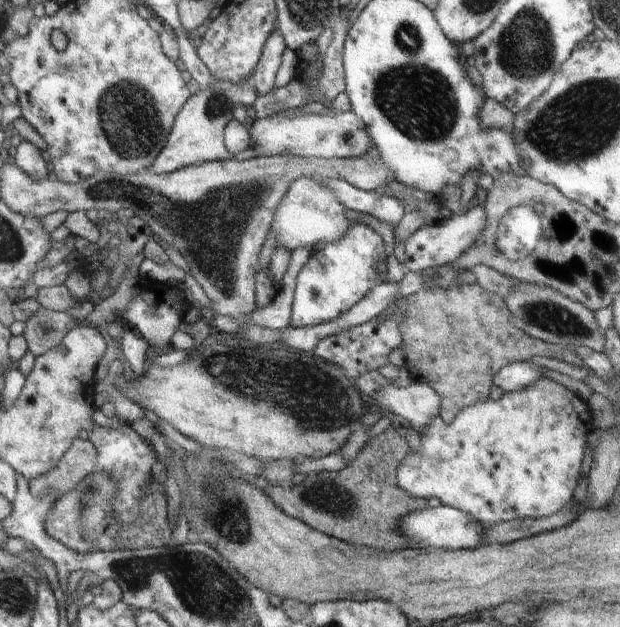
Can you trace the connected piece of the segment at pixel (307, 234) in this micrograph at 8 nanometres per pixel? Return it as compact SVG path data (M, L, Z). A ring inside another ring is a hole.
M303 176L293 180L285 196L277 206L271 230L277 232L277 242L285 244L291 251L295 248L313 247L318 242L325 244L343 239L353 223L344 217L345 206L316 177Z

